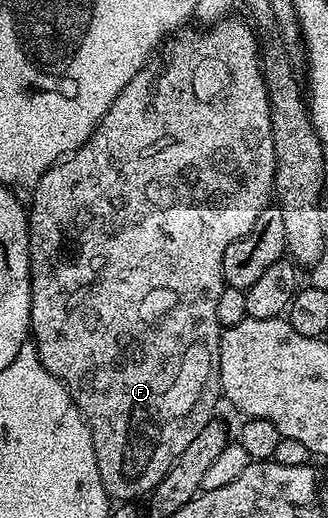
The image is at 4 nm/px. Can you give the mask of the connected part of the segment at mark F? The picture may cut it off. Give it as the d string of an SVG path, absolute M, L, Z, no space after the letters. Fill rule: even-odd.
M223 19L218 24L201 30L201 33L197 33L196 30L198 31L198 29L193 26L186 26L172 33L162 43L152 63L142 68L139 74L135 74L135 78L131 78L131 82L127 82L127 86L121 91L119 98L115 98L115 102L111 102L107 114L103 114L103 118L97 123L97 128L91 134L91 138L87 143L81 148L78 148L76 152L66 156L64 160L48 168L42 174L37 185L31 189L33 201L28 201L27 204L27 215L29 217L29 285L31 286L31 318L29 319L29 323L31 325L31 336L35 341L35 347L41 359L41 365L52 376L61 380L65 389L71 394L73 401L76 402L77 409L82 412L85 416L85 421L89 423L91 438L93 439L95 454L97 455L99 474L105 487L105 493L117 502L133 502L136 501L136 496L148 497L152 493L153 488L159 486L159 482L163 482L167 470L173 468L173 464L179 458L179 454L183 454L183 450L187 450L188 444L199 434L199 430L203 430L203 426L207 426L212 413L209 411L216 406L217 396L219 400L219 393L221 392L219 350L221 349L221 334L223 329L217 317L217 307L219 306L219 294L223 294L223 290L227 286L223 278L223 254L231 242L243 238L243 234L247 234L251 230L251 226L255 226L255 222L259 218L261 211L270 207L271 200L269 200L269 195L272 197L275 192L276 154L273 149L267 86L264 84L264 74L261 72L261 51L258 48L257 35L253 28L244 19L242 19L243 21L233 19Z

